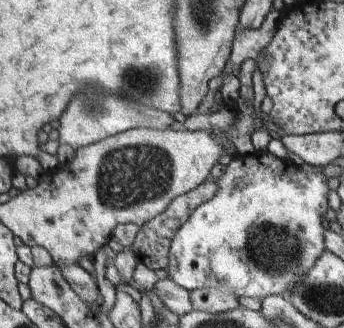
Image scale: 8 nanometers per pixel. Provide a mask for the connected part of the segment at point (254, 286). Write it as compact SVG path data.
M268 151L258 152L251 155L239 155L232 157L224 169L224 173L220 178L216 179L218 191L208 202L202 203L192 217L180 227L170 245L168 253L168 277L173 280L180 287L184 287L187 291L192 292L197 288L215 287L220 291L234 291L236 295L244 298L264 299L272 295L280 295L285 298L290 297L292 287L296 287L302 281L304 275L308 273L316 265L316 262L327 253L326 243L324 242L324 223L322 223L322 215L328 207L328 187L326 187L326 179L324 179L324 171L322 168L318 172L305 171L299 167L290 158L284 159L272 155Z

